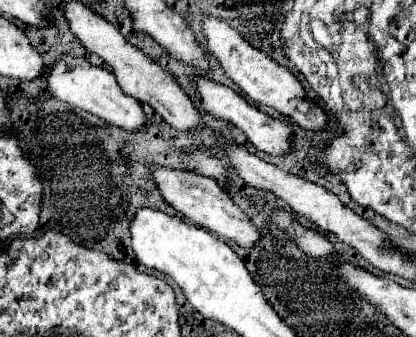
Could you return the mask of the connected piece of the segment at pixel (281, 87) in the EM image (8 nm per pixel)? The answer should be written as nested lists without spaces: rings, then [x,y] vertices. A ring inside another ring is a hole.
[[[205,18],[203,20],[203,32],[205,32],[205,38],[207,38],[207,50],[219,60],[225,74],[237,86],[241,86],[241,90],[253,102],[269,106],[269,108],[277,110],[279,114],[291,118],[293,124],[297,124],[305,132],[319,132],[319,130],[327,128],[327,122],[329,122],[327,112],[323,108],[319,108],[317,104],[307,102],[303,84],[293,76],[293,72],[289,68],[277,64],[265,52],[253,48],[247,40],[243,40],[239,36],[237,30],[233,30],[227,22],[223,22],[219,18]]]

